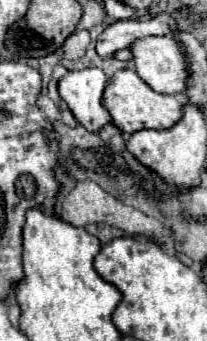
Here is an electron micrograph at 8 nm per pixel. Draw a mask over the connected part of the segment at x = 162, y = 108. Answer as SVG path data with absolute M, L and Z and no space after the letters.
M127 68L127 70L119 70L113 80L107 84L105 88L105 96L103 96L103 104L109 110L113 124L117 128L121 128L123 132L137 132L143 128L153 128L153 130L167 130L171 126L175 126L181 116L183 116L183 106L185 106L185 96L175 96L175 94L159 94L155 90L151 90L149 84L145 84L135 70Z

